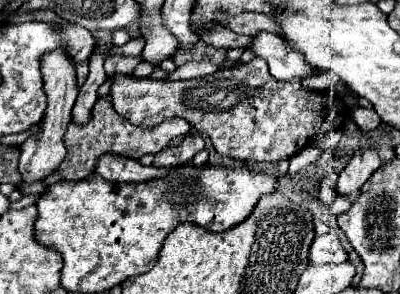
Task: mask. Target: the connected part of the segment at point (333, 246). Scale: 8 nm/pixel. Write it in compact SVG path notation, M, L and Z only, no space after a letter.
M334 232L314 238L314 242L310 246L310 262L312 264L318 264L318 266L320 264L340 264L344 260L348 260L348 254Z

